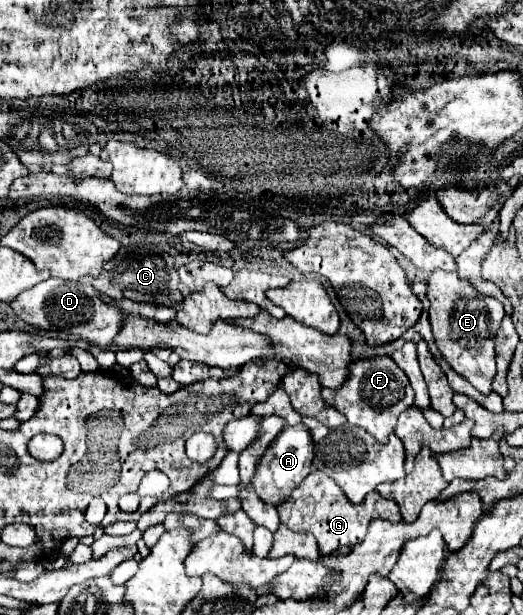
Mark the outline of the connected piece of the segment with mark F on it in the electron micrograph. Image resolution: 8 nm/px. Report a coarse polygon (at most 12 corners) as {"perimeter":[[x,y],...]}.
{"perimeter":[[390,357],[350,363],[334,405],[380,443],[414,403]]}

